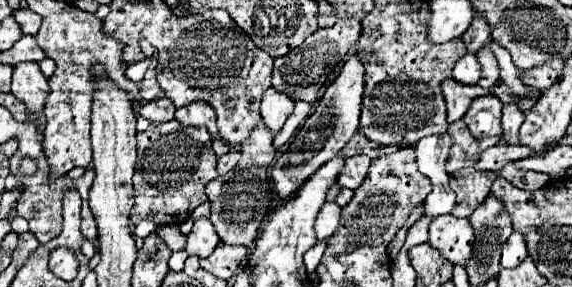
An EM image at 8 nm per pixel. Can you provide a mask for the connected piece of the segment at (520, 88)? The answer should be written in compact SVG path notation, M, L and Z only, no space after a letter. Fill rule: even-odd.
M488 41L486 47L490 47L492 53L498 57L498 65L500 65L500 71L502 71L502 73L500 73L502 81L504 81L516 95L528 95L528 93L532 91L532 87L526 87L526 85L518 79L518 69L514 67L514 63L512 63L512 59L510 59L510 53L508 53L504 47L496 45L494 41Z

